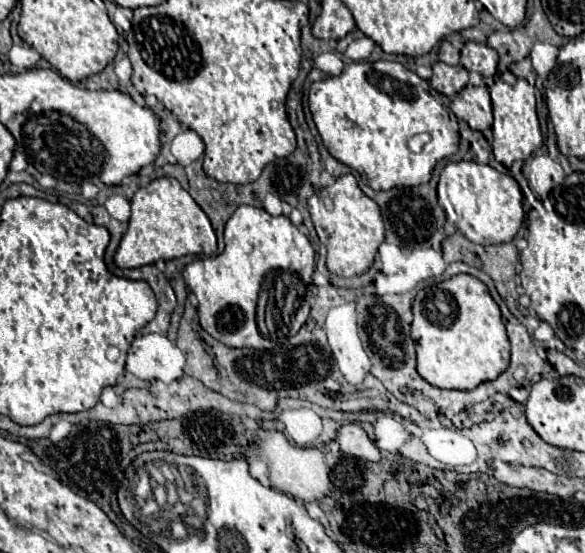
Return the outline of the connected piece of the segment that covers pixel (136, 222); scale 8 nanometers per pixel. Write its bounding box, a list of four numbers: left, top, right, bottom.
[114,178,216,268]

